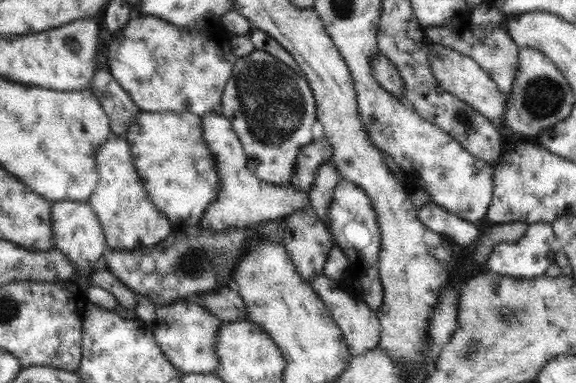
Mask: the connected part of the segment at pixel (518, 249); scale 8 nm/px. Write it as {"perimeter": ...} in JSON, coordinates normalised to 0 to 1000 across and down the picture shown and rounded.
{"perimeter":[[[936,577],[917,587],[913,608],[892,634],[866,634],[854,658],[840,671],[840,705],[896,728],[924,728],[946,715],[957,695],[957,653],[967,650],[967,627],[958,582]]]}

